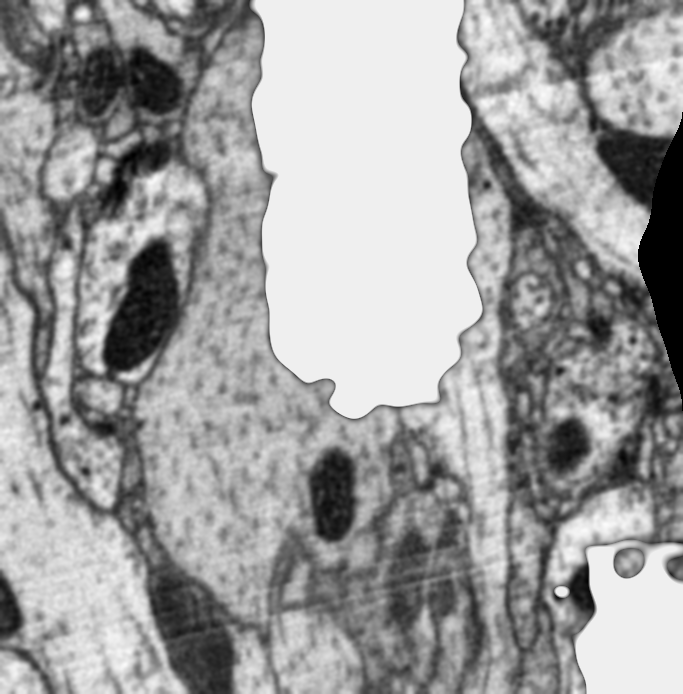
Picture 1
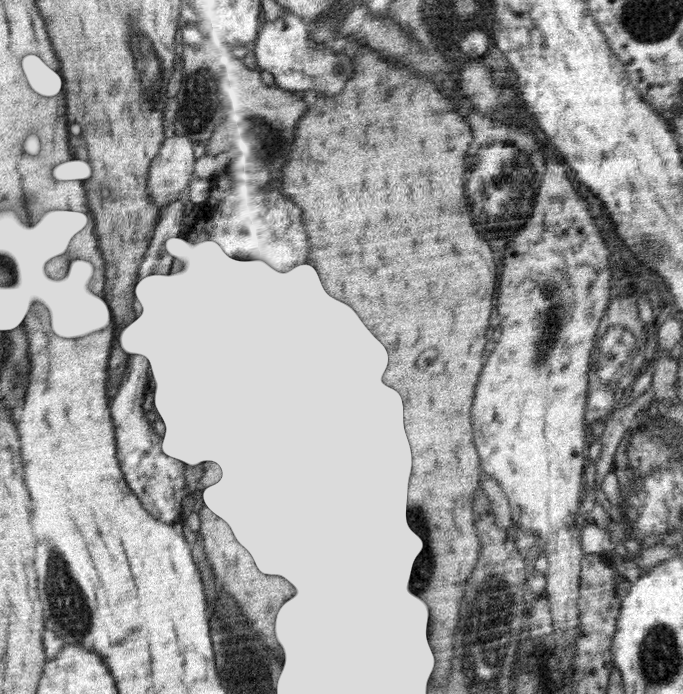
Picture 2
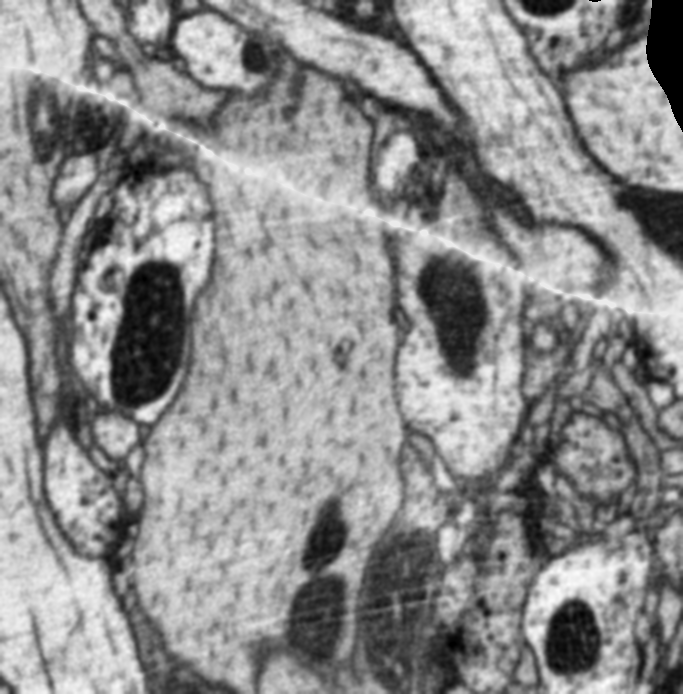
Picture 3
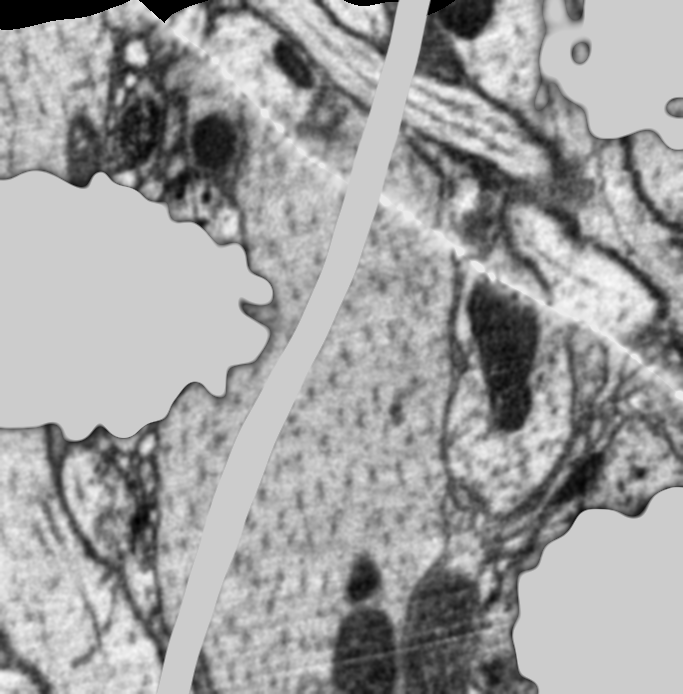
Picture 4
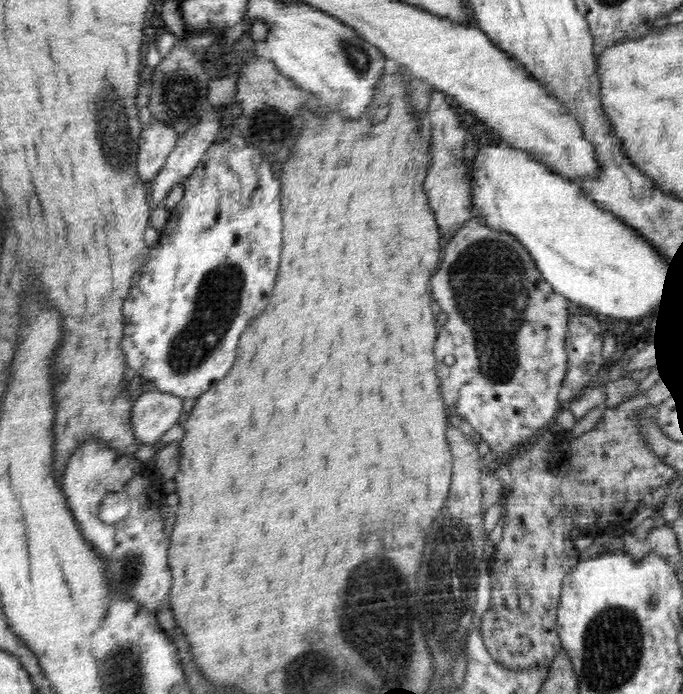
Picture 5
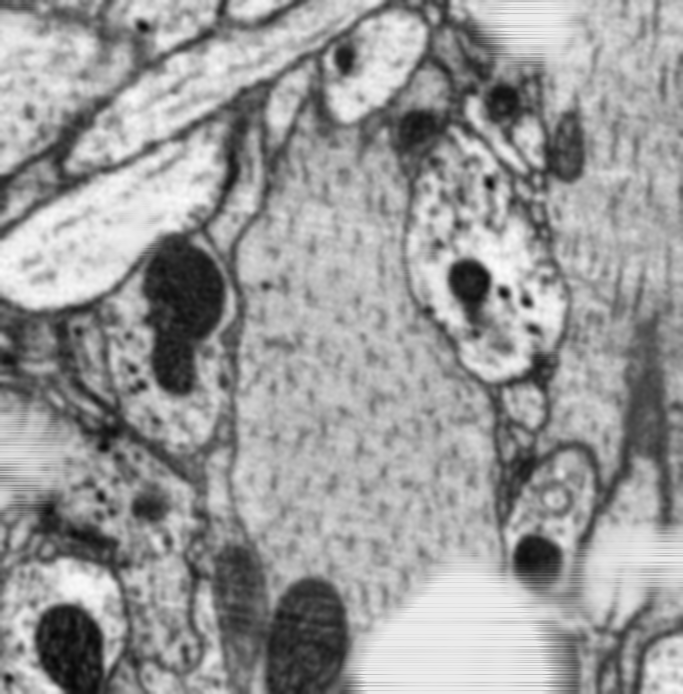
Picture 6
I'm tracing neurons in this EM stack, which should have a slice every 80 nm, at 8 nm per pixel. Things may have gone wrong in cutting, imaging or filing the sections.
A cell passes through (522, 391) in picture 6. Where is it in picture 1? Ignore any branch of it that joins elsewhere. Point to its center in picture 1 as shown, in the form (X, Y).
(102, 395)

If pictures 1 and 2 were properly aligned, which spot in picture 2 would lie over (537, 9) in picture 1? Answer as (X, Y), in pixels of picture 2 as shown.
(644, 91)

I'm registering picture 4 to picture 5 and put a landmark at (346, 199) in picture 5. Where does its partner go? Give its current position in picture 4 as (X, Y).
(312, 224)

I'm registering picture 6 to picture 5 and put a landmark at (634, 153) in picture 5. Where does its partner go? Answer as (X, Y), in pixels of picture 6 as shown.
(42, 139)

